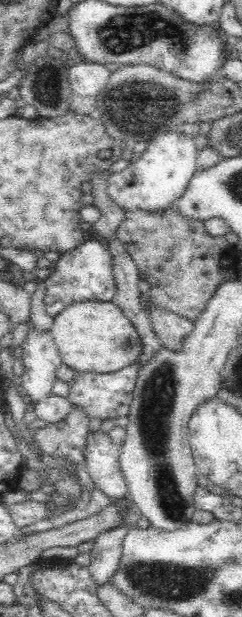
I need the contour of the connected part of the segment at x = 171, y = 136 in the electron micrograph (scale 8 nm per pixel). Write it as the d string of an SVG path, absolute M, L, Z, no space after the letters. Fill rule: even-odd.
M168 130L157 133L148 139L146 149L141 157L129 167L112 173L108 180L106 194L117 206L129 210L143 209L153 212L163 211L175 203L177 197L185 191L189 180L197 170L196 155L199 150L195 146L194 137L186 131Z

